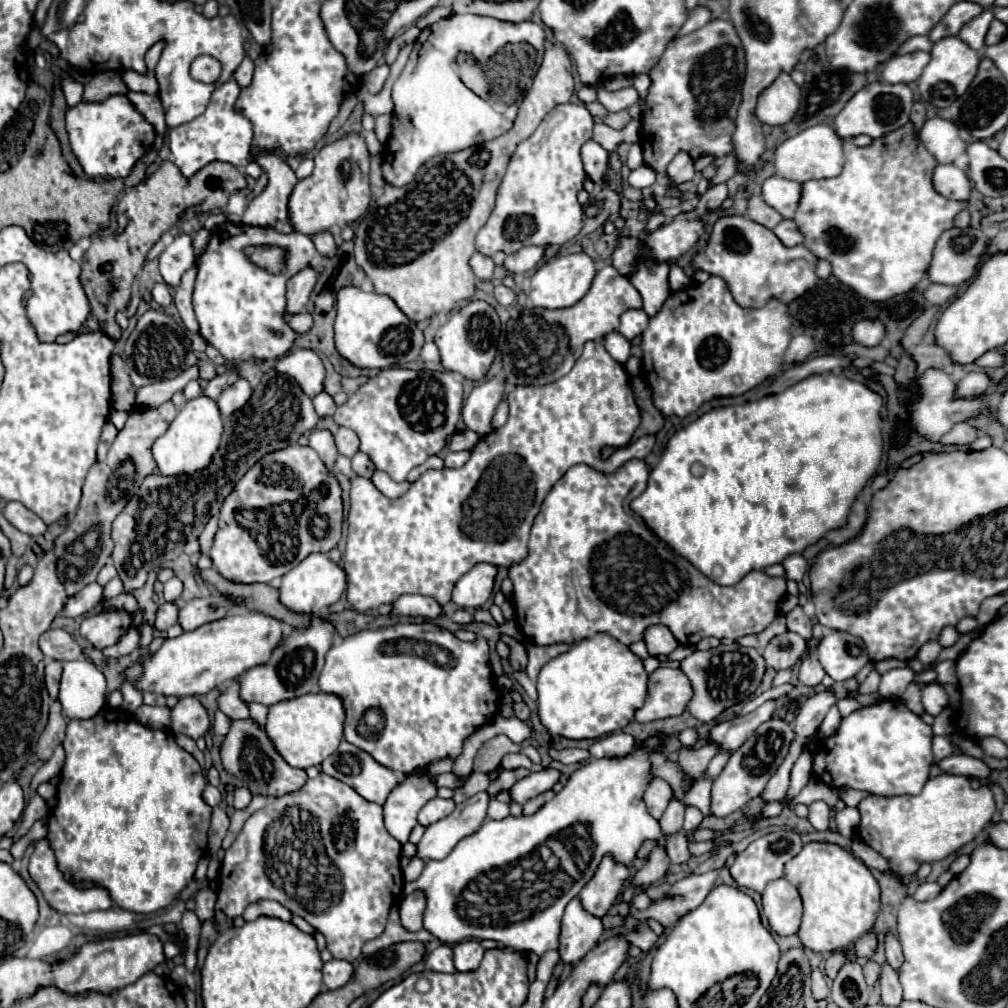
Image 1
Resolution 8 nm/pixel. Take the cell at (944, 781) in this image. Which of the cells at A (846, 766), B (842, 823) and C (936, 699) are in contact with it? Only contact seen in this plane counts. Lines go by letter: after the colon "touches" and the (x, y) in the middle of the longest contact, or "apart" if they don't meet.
A: touches (902, 794)
B: touches (859, 821)
C: apart

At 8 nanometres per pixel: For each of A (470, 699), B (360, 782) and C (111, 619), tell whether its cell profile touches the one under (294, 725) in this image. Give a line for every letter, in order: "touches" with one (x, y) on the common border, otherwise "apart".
A: touches (343, 708)
B: touches (331, 753)
C: apart

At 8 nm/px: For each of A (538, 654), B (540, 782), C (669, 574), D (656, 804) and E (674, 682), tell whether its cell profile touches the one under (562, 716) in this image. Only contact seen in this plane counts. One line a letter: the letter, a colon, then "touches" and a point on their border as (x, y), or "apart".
A: touches (550, 660)
B: apart
C: touches (602, 633)
D: apart
E: touches (645, 697)

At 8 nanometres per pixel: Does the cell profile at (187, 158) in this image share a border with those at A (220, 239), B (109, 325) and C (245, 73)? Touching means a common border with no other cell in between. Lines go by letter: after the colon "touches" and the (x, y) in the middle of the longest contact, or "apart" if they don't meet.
A: apart
B: touches (201, 167)
C: touches (236, 82)

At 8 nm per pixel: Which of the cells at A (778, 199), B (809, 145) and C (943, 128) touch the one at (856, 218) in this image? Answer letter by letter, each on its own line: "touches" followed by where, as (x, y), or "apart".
A: touches (798, 201)
B: touches (834, 176)
C: touches (925, 147)

